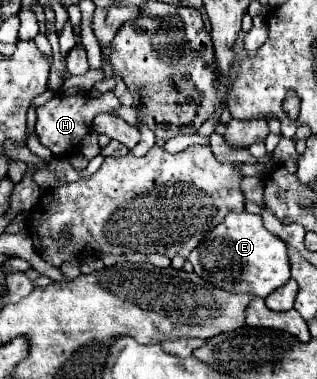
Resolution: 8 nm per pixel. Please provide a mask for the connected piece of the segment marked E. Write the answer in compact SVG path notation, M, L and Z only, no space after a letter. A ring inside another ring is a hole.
M231 212L217 224L203 242L191 252L189 262L195 272L217 288L229 292L249 292L259 298L269 296L291 278L291 262L283 240L273 236L261 222L261 216L249 212Z

